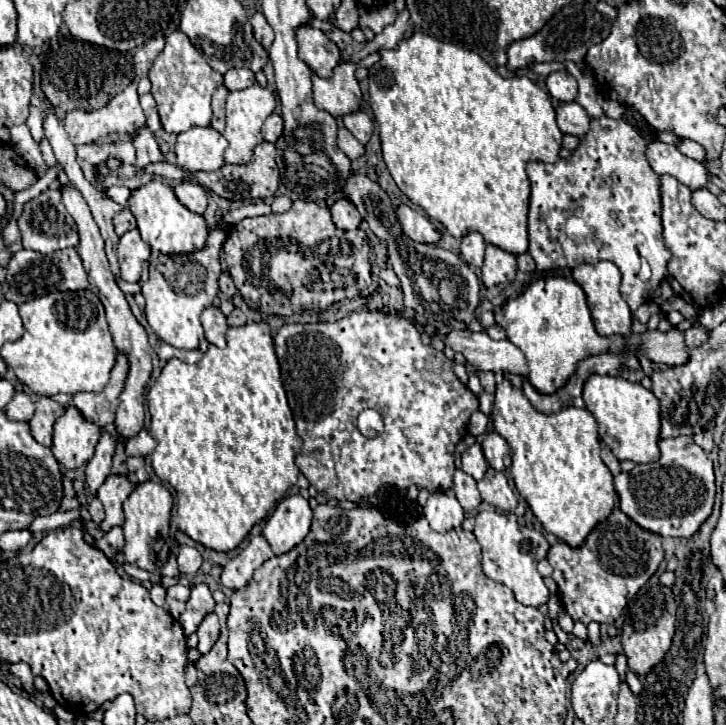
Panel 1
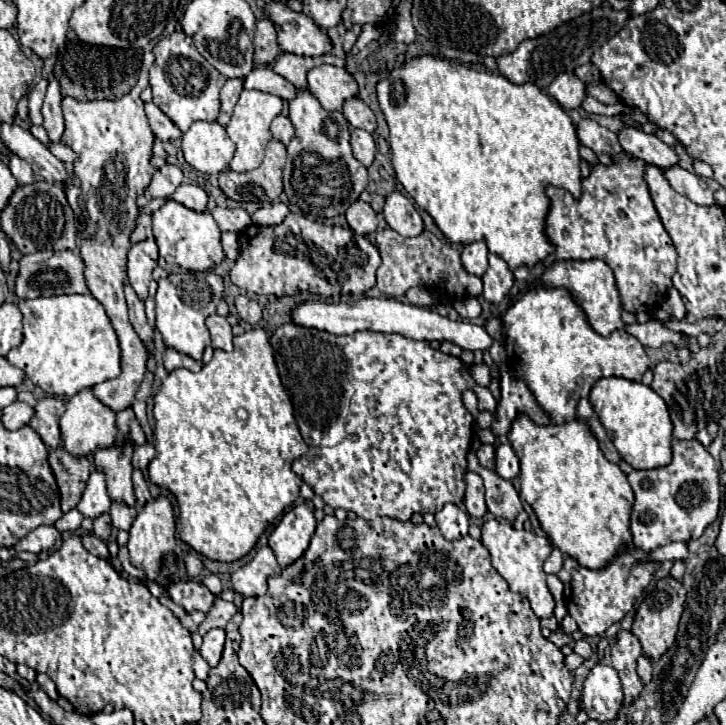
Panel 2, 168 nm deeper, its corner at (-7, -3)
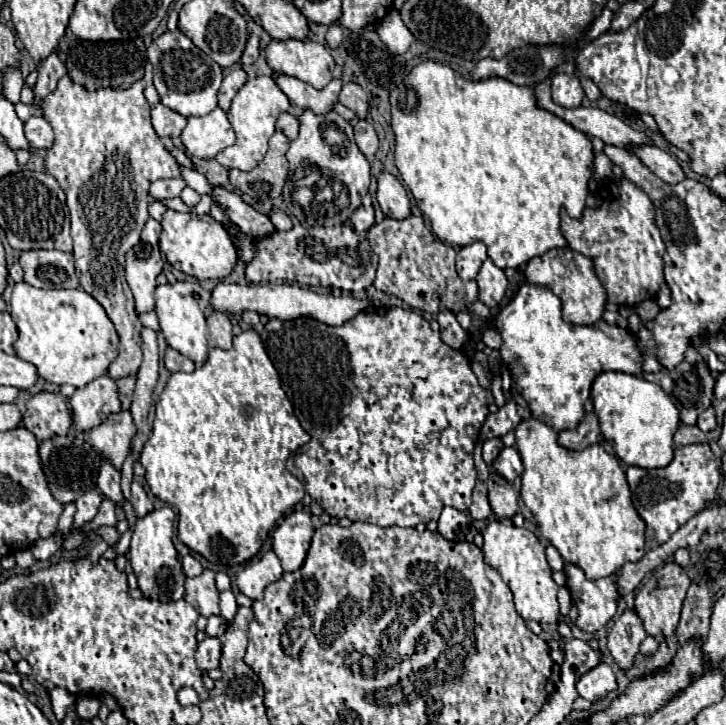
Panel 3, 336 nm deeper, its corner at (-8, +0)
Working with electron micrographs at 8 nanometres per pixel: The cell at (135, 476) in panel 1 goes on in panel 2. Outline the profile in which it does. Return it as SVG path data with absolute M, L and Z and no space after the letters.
M133 470L133 488L135 488L135 498L137 498L137 508L143 508L145 502L151 500L151 494L141 470Z

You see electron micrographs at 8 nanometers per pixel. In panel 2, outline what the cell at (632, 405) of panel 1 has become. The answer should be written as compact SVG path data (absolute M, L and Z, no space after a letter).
M599 378L589 394L607 436L615 444L619 456L639 470L661 468L671 462L671 440L673 440L673 422L663 398L641 382L627 378Z

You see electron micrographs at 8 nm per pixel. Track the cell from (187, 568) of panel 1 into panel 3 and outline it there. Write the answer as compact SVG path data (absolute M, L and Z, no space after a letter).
M192 555L182 557L182 565L184 565L184 573L186 573L188 577L196 577L196 575L202 573L202 565L200 565Z

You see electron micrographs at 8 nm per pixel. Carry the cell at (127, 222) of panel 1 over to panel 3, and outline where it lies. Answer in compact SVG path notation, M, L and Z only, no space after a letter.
M150 217L141 233L141 241L150 245L158 244L161 230L162 227L160 225L160 222Z

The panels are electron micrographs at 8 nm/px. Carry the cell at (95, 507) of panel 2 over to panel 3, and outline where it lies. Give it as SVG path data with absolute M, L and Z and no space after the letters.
M94 489L94 491L88 491L86 495L82 495L82 497L78 497L76 499L76 507L78 507L78 511L76 511L76 515L74 515L74 531L80 531L80 525L82 523L88 523L88 521L92 521L94 519L94 515L98 513L98 509L100 509L100 503L102 503L102 493L98 491L98 489Z

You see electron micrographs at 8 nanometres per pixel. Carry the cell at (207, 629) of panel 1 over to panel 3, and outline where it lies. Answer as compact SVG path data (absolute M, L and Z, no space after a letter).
M206 637L204 641L198 643L198 651L196 651L196 663L202 671L208 669L216 669L218 661L220 661L220 639L218 637Z

